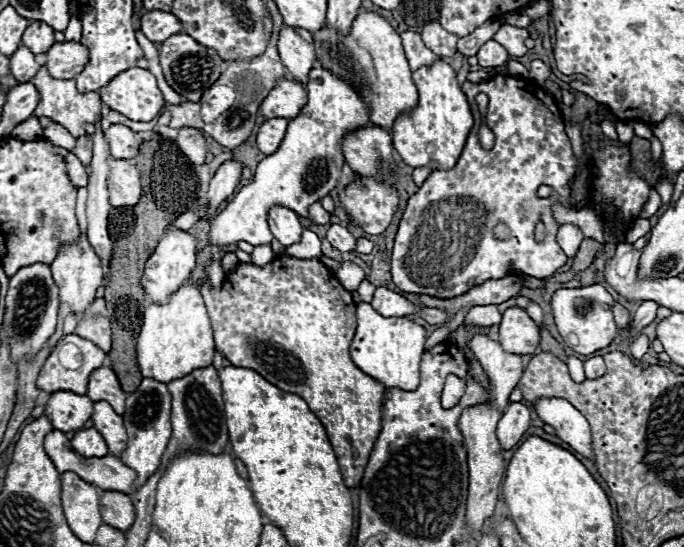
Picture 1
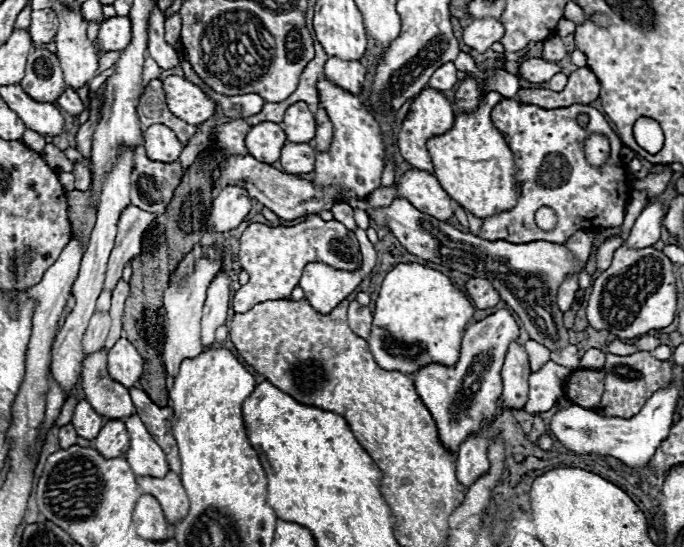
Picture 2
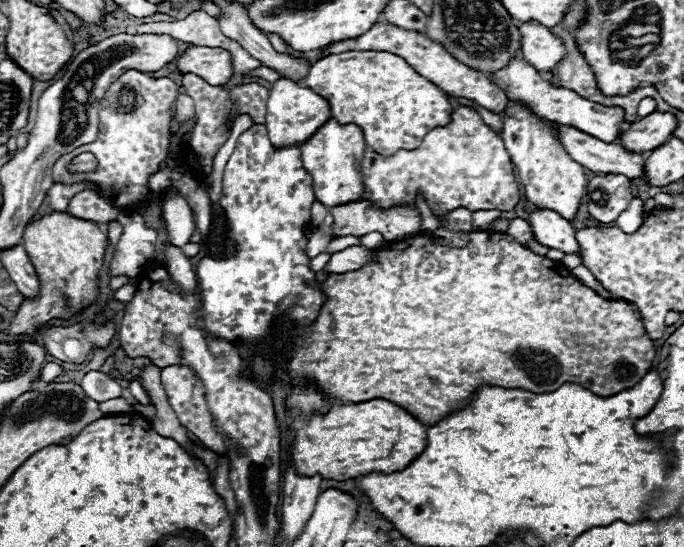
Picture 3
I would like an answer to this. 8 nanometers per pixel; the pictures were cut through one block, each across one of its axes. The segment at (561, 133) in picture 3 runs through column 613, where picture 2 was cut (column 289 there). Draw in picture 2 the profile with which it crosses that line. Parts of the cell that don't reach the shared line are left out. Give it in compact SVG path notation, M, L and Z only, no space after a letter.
M288 142L282 148L280 164L284 166L284 172L308 174L308 172L314 170L314 156L316 156L316 150L310 144L294 144L294 142Z

